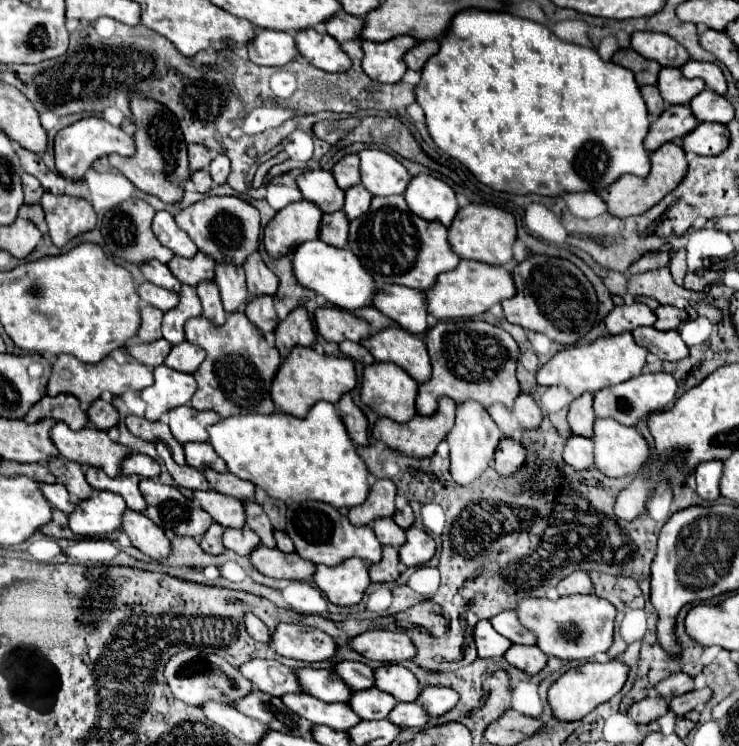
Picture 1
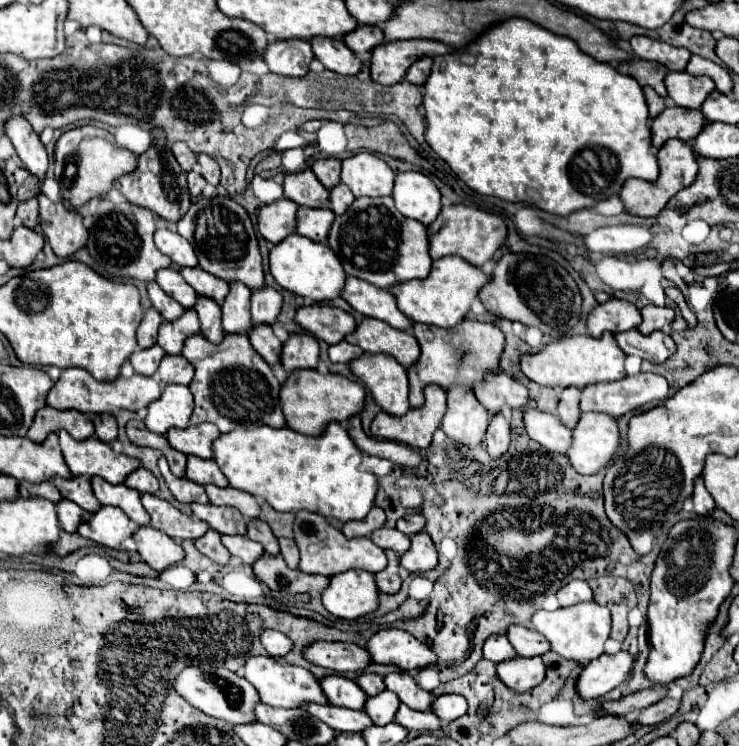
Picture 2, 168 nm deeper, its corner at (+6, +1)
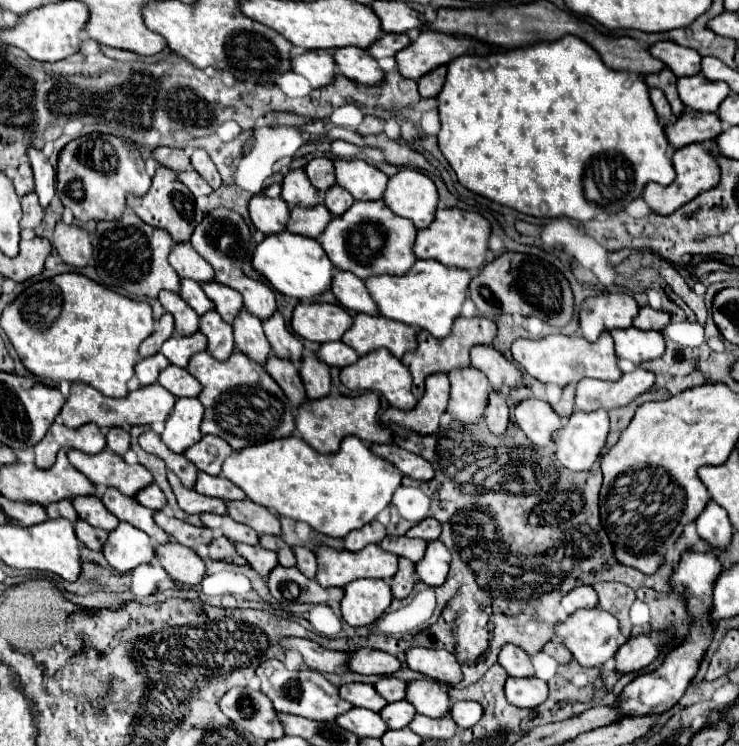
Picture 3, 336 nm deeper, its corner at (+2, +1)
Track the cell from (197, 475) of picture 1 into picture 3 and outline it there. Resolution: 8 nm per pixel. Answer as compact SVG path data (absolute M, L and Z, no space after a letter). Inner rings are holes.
M168 471L168 481L172 485L172 491L174 491L182 511L196 513L196 515L206 513L206 511L216 513L216 515L226 515L226 503L222 499L212 499L212 497L196 493L194 489L186 489L172 471Z

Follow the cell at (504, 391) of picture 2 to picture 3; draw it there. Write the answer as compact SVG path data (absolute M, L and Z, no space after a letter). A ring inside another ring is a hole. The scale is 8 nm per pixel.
M478 345L470 351L470 361L476 369L480 369L494 391L504 387L516 387L522 381L522 373L514 363L510 363L502 353L498 353L492 345Z

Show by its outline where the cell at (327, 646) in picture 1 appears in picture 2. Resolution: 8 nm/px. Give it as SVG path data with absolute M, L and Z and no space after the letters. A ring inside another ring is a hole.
M314 641L314 645L304 645L302 655L306 661L328 667L332 671L364 671L370 663L370 655L364 647L354 643L334 643L334 641Z

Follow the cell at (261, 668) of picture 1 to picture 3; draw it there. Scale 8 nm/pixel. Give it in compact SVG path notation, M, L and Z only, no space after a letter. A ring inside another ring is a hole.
M268 659L256 669L256 675L262 681L262 693L274 703L274 709L280 713L300 715L300 717L314 719L314 721L334 721L338 715L342 715L354 707L348 701L340 699L338 687L334 687L330 681L326 681L326 677L322 673L312 671L312 669L288 671L282 661Z

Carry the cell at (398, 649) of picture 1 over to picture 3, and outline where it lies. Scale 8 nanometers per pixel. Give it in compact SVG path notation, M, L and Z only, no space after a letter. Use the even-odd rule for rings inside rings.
M410 647L406 651L406 663L412 671L424 673L430 679L446 683L446 685L458 685L460 679L462 679L460 663L446 649Z

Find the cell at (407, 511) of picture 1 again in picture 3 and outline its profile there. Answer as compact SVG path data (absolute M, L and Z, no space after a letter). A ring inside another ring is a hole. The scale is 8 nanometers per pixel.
M424 519L418 525L414 525L406 535L408 537L420 537L424 541L432 541L432 539L436 541L440 537L440 533L442 533L442 529L440 529L440 523L436 519Z

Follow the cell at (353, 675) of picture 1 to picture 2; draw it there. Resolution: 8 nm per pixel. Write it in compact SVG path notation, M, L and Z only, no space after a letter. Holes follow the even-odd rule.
M362 673L362 675L358 675L356 683L358 683L358 687L360 687L366 695L376 695L376 693L380 693L380 691L386 689L382 677L380 677L380 675L374 675L374 673Z

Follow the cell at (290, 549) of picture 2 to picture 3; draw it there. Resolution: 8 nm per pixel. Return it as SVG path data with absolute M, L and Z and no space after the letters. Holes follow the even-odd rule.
M294 547L294 553L296 553L296 559L298 559L298 565L296 565L296 567L298 567L306 577L314 579L316 569L318 569L316 555L314 555L308 547Z

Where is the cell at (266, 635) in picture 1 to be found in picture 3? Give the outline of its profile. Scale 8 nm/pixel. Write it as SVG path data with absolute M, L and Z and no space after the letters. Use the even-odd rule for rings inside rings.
M286 639L286 649L294 649L304 657L304 663L310 669L320 673L348 673L348 653L326 651L324 647L308 641L308 639Z

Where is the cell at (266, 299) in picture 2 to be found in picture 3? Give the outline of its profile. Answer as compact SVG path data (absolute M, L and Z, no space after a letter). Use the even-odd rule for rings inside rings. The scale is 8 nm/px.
M274 313L266 323L264 323L264 333L272 345L272 353L278 359L288 359L294 365L302 363L302 343L298 337L294 337L286 325L280 313Z

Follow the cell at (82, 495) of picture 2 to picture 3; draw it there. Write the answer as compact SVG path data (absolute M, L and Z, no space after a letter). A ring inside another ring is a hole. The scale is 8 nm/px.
M76 497L72 499L72 505L76 509L76 513L90 523L92 527L104 529L104 531L114 531L114 527L118 527L118 517L112 517L110 511L106 511L106 507L102 505L100 497Z

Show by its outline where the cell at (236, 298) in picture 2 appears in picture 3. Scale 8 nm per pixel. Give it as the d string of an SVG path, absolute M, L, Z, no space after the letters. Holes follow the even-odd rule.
M242 309L232 323L232 329L234 329L236 351L244 353L246 357L250 357L250 361L258 365L266 365L266 359L270 357L270 343L266 341L266 335L258 317Z

